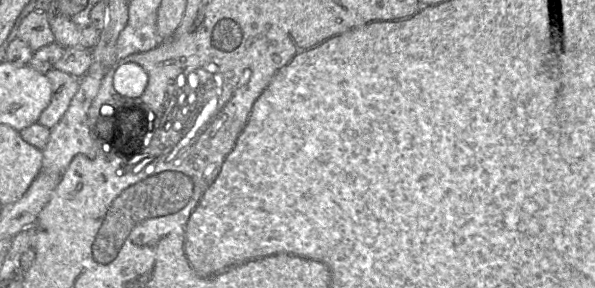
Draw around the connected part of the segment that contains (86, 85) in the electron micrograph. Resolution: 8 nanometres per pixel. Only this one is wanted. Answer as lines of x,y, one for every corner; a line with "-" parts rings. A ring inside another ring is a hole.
92,63
87,73
80,78
80,87
72,98
70,105
61,120
50,129
50,136
44,149
42,170
47,173
54,173
59,176
67,169
72,159
83,154
90,159
97,156
100,146
100,138
87,121
87,113
96,97
102,79
109,68
104,68
100,64

